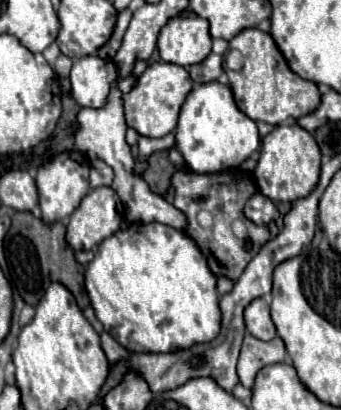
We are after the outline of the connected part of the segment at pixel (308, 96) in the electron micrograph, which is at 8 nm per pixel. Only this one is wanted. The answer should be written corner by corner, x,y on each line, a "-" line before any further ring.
244,29
232,41
230,49
238,49
244,55
244,67
238,73
228,73
230,87
240,111
244,111
254,121
266,121
270,125
280,125
288,117
304,117
320,105
318,85
298,77
286,63
284,55
276,47
270,33
260,29

